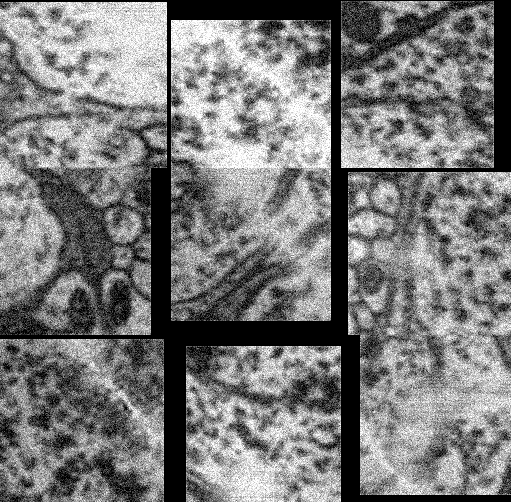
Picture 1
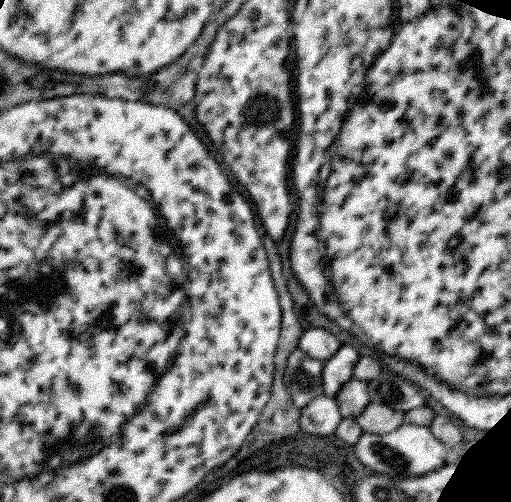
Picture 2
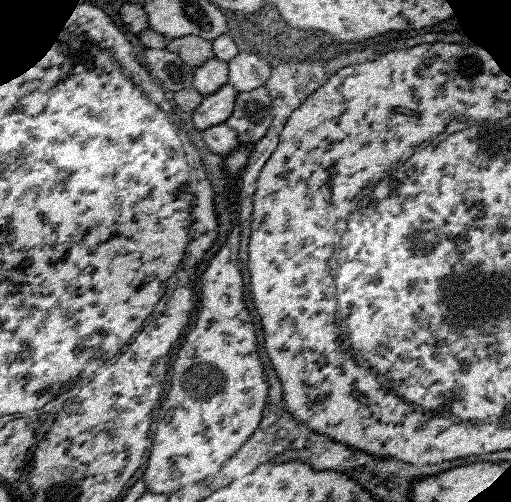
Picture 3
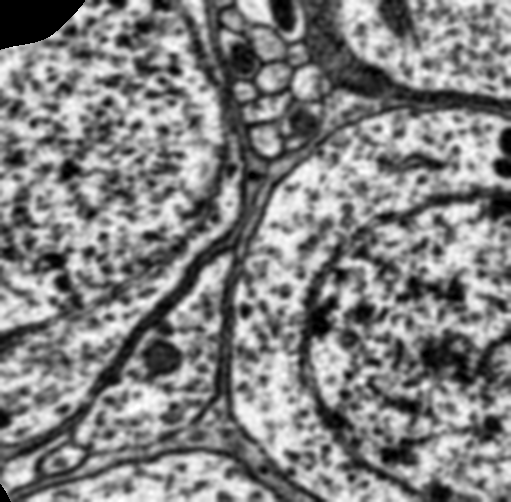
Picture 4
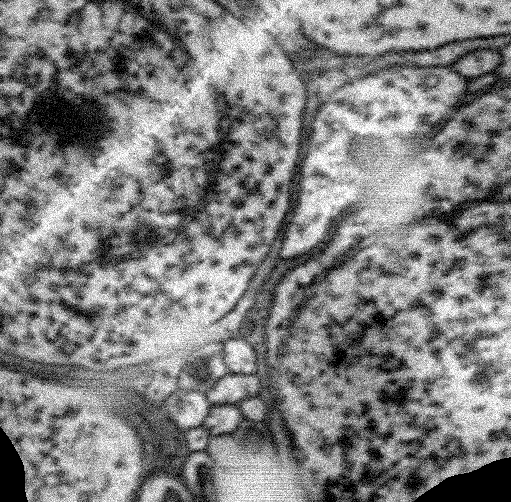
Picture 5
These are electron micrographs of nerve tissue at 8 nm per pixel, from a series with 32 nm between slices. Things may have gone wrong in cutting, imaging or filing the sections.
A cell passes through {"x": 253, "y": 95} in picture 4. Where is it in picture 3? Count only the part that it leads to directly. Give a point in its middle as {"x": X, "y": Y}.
{"x": 185, "y": 100}

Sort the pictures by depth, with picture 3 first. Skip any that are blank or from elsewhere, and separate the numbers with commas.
3, 1, 5, 2, 4

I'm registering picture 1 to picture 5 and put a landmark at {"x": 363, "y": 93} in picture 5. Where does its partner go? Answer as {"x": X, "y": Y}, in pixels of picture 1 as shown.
{"x": 47, "y": 131}

